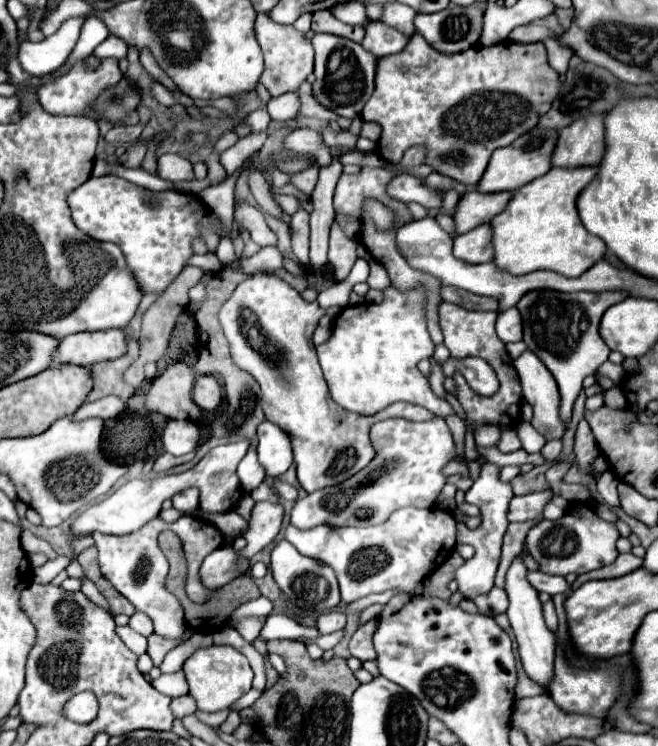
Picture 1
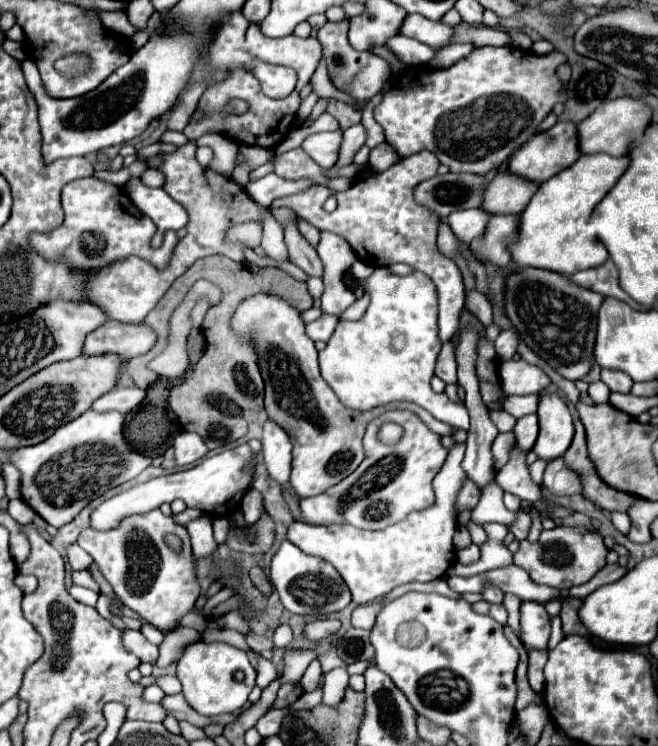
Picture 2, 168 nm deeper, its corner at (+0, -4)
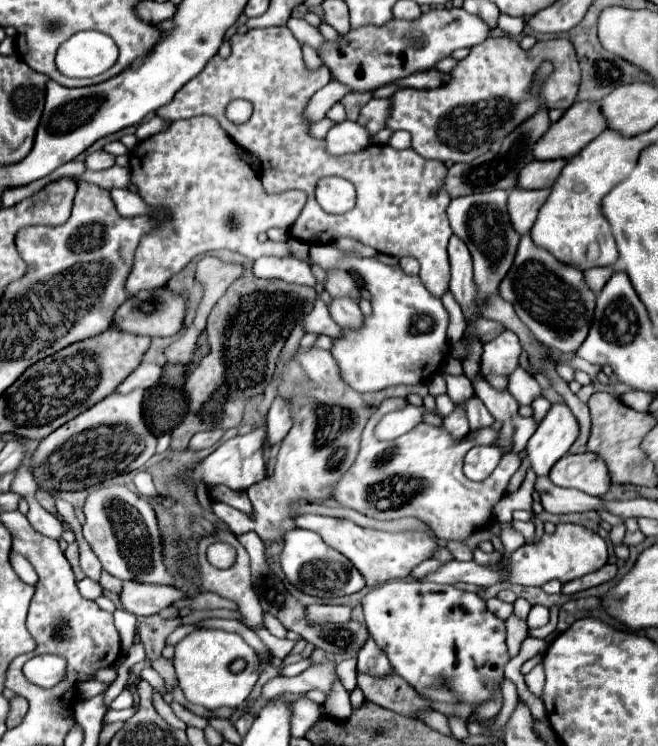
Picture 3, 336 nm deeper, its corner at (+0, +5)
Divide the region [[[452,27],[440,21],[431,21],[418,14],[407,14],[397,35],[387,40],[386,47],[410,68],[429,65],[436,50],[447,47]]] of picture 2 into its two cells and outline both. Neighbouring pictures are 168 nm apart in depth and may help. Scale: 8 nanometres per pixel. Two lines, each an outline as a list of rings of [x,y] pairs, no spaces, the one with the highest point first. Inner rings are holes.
[[[407,14],[401,22],[399,35],[404,35],[410,39],[416,39],[435,50],[447,47],[450,37],[452,37],[452,27],[440,21],[431,21],[418,14]]]
[[[399,34],[387,40],[386,47],[410,68],[429,65],[436,56],[435,49],[416,41],[416,39],[410,39]]]

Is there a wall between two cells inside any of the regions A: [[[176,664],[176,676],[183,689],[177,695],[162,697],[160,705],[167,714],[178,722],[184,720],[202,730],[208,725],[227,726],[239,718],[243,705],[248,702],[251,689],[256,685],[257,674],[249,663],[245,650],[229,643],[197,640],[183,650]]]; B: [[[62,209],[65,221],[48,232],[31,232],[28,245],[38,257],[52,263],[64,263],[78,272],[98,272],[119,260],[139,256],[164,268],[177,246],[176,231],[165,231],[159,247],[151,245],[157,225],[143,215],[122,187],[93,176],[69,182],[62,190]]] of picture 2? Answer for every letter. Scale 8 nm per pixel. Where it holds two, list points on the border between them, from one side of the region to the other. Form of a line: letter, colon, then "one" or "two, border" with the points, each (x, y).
A: two, border (182, 692), (186, 702), (201, 714), (216, 715), (235, 711), (239, 712)
B: one

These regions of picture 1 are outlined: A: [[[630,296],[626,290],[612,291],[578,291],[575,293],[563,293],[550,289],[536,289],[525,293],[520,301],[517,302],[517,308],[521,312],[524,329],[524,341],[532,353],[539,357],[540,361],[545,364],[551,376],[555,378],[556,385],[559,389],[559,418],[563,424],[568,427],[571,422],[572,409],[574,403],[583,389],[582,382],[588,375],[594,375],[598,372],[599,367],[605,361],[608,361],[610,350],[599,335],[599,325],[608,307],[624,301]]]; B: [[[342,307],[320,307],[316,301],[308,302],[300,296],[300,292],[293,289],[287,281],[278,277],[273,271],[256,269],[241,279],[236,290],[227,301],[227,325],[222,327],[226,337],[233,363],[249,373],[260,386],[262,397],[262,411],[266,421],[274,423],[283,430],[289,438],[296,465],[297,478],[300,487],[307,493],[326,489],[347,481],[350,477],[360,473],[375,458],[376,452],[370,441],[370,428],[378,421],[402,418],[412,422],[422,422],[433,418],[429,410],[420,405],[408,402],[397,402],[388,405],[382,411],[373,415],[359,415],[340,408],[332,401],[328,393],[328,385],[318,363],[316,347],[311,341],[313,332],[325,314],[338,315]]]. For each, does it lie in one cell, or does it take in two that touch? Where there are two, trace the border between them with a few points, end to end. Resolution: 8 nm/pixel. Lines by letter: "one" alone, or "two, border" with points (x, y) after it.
A: one
B: one

